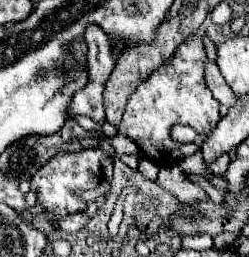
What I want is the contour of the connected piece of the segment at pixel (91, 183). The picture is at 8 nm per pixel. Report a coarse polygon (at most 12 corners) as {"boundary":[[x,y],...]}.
{"boundary":[[103,150],[51,158],[31,188],[57,218],[85,208],[103,180]]}

